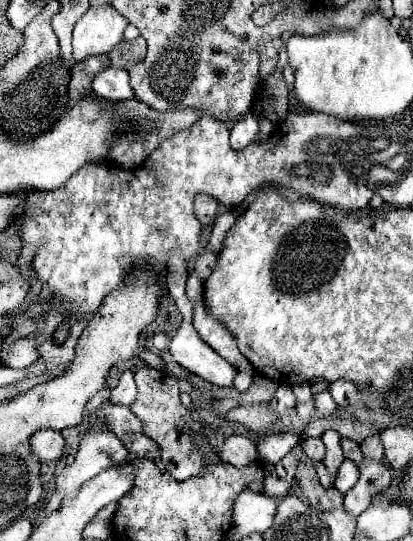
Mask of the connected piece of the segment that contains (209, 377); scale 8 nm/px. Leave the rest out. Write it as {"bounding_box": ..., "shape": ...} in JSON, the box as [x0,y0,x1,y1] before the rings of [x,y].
{"bounding_box":[169,314,237,386],"shape":[[[191,314],[189,318],[183,318],[183,324],[169,344],[169,352],[175,362],[179,362],[191,374],[201,376],[215,386],[233,386],[237,370],[199,338],[191,324]]]}

